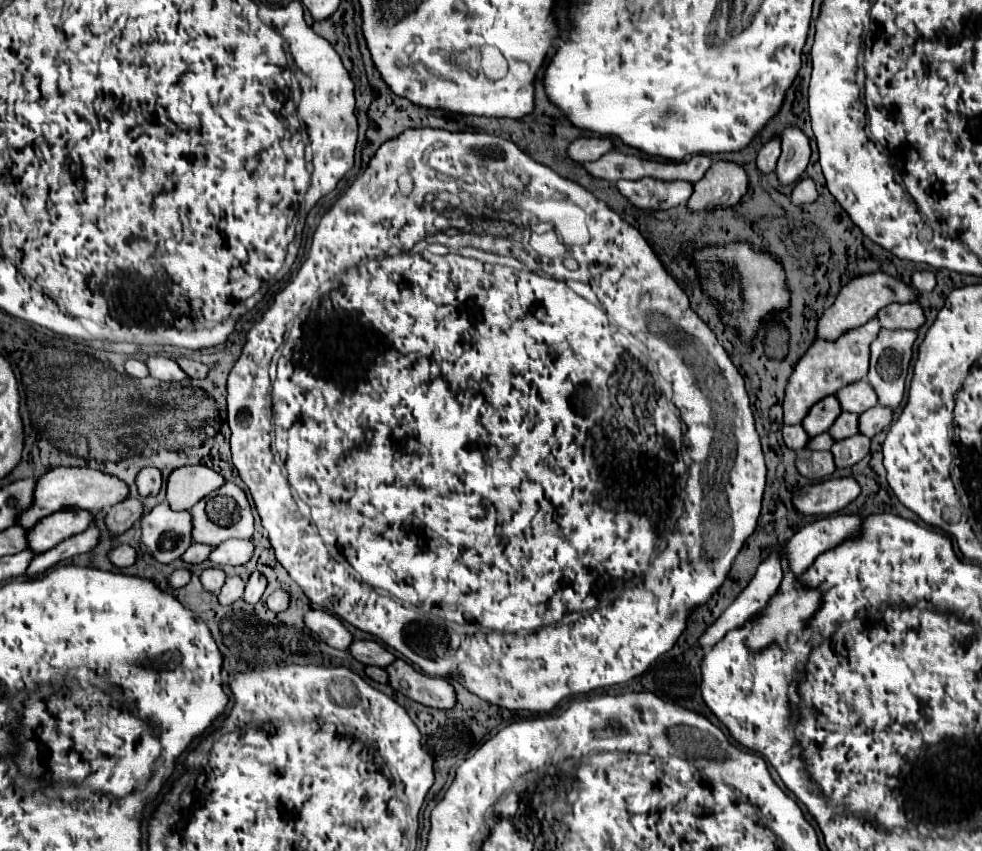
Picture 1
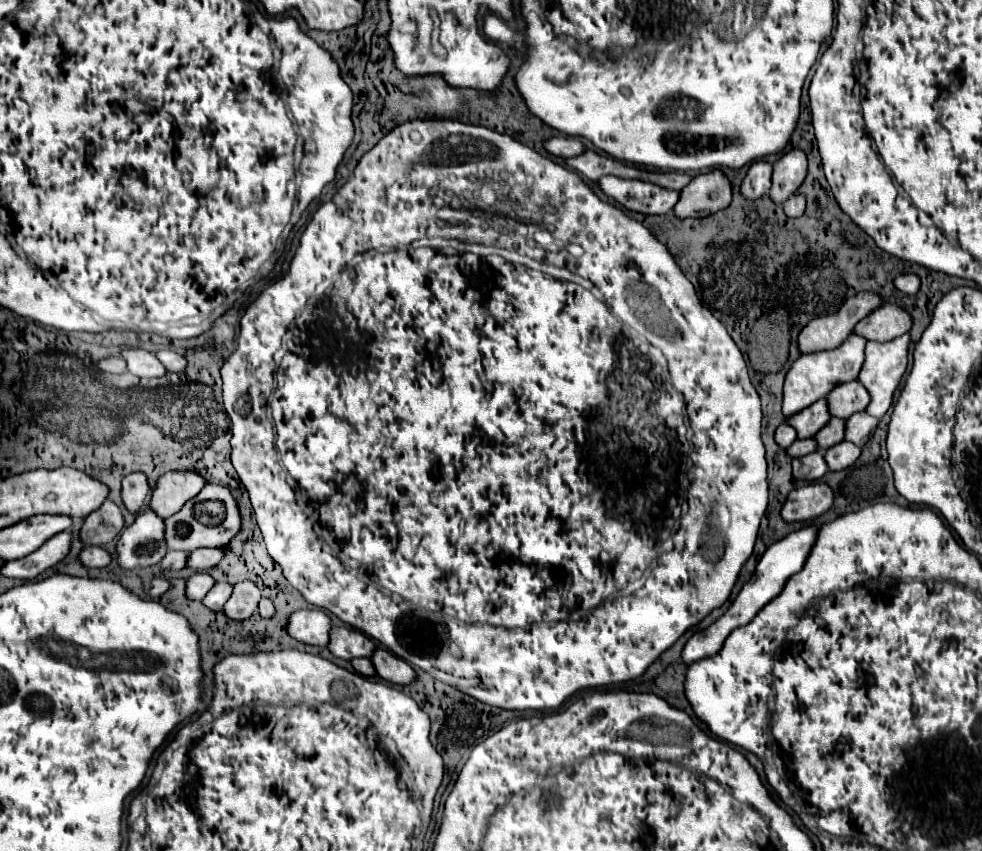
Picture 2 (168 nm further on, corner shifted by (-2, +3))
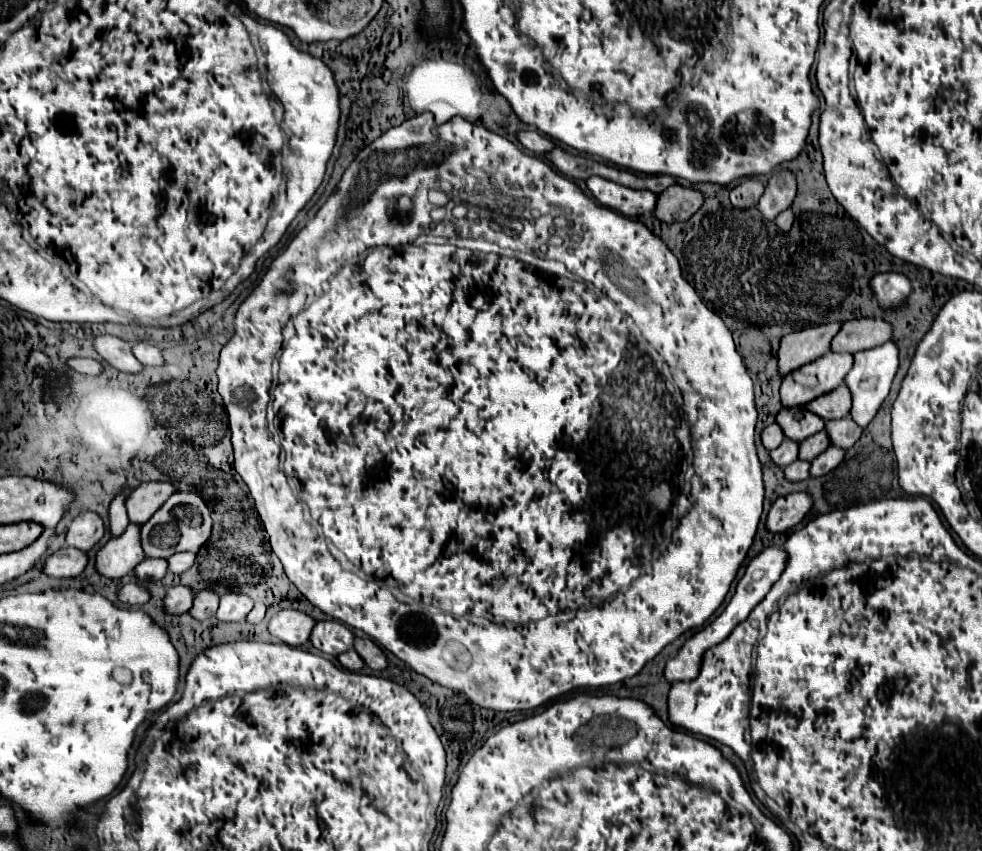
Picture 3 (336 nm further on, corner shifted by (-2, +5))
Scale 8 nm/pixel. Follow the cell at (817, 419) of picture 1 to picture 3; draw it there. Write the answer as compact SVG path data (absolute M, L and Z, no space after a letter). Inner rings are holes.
M782 408L776 416L776 424L782 428L786 438L796 442L802 442L824 430L824 420L802 408Z

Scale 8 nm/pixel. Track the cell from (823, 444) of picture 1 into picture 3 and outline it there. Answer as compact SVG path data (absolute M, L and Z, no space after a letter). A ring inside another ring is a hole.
M786 438L776 450L770 452L770 458L772 458L772 462L774 462L776 466L780 466L780 468L792 464L794 460L798 460L798 442Z

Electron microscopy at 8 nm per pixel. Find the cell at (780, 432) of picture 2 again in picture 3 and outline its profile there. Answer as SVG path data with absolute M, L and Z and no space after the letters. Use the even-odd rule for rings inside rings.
M770 424L770 426L766 426L762 430L762 446L768 452L774 450L774 448L778 448L782 444L782 440L784 440L784 434L782 434L782 430L780 430L778 424Z

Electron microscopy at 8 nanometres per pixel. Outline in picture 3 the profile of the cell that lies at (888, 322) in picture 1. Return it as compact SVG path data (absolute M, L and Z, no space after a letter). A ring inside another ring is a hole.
M856 318L844 322L840 332L834 336L830 350L832 352L850 352L876 348L892 338L892 328L880 318Z

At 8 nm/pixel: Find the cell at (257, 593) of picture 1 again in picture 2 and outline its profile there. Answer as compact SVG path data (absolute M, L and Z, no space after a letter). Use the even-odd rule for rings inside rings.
M244 580L234 586L230 600L224 604L224 612L230 618L244 620L244 618L250 618L258 610L258 602L260 602L258 586L252 580Z

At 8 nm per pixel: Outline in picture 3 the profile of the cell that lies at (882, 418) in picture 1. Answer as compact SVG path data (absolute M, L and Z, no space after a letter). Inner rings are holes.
M850 416L846 418L840 418L840 420L832 420L832 422L826 422L824 430L828 432L828 438L830 438L830 444L832 446L838 446L838 448L852 448L854 442L860 438L862 434L862 428L854 424L854 420Z

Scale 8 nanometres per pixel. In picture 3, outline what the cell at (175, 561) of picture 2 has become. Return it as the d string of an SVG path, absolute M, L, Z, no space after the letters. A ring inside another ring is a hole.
M148 558L142 560L136 568L134 568L134 576L138 580L148 580L148 582L158 582L166 576L168 572L168 562L160 560L160 558Z

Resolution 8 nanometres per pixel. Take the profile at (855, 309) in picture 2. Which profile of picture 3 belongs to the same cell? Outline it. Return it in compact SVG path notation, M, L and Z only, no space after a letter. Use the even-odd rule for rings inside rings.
M842 322L822 324L816 328L806 328L800 332L792 332L780 340L778 348L778 372L784 378L788 372L814 362L816 358L830 352L830 342L840 330Z

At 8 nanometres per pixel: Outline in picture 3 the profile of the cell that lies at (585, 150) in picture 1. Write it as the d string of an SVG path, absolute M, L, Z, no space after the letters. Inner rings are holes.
M524 130L524 132L518 132L518 142L526 148L526 150L530 150L530 152L534 152L534 154L544 154L544 152L548 152L548 148L552 150L554 148L554 144L546 138L546 136L542 136L542 134L538 134L538 132L530 132L530 130Z

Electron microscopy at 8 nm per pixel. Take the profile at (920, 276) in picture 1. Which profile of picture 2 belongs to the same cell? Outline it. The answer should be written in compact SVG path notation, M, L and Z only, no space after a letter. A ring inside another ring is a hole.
M904 274L896 278L896 288L906 294L918 294L920 290L920 278L916 274Z

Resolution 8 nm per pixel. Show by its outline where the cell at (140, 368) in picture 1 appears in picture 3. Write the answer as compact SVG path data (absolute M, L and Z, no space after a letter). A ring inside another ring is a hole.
M70 358L70 360L66 362L66 366L68 366L70 370L80 372L80 374L100 374L100 372L102 372L100 362L92 360L92 358Z

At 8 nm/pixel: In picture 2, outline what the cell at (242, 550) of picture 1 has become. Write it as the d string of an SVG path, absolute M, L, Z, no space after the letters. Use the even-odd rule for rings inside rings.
M220 546L220 548L200 548L200 550L194 550L190 556L188 556L188 568L192 570L206 570L206 568L212 568L216 566L222 558L224 558L226 550Z

